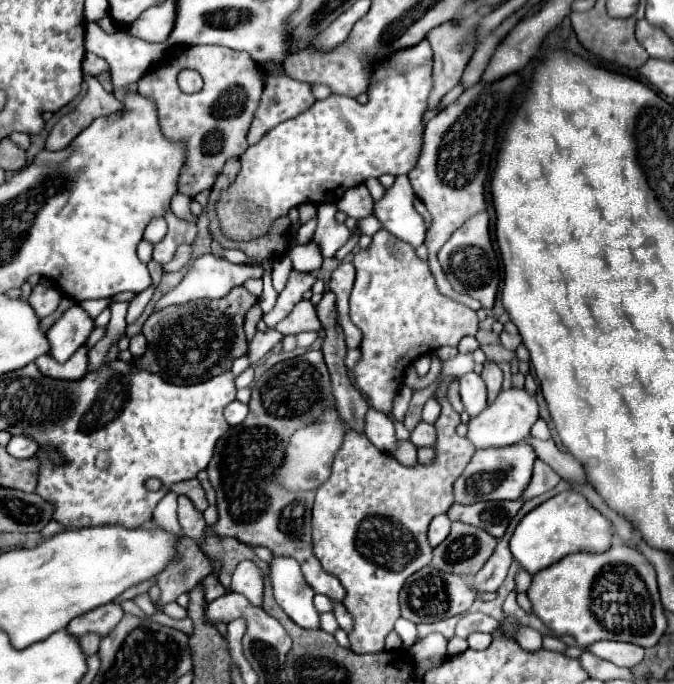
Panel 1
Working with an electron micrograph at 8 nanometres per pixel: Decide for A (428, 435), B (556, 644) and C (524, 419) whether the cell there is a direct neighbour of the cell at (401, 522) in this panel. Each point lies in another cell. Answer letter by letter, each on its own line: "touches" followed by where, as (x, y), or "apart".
A: touches (435, 434)
B: apart
C: touches (470, 442)

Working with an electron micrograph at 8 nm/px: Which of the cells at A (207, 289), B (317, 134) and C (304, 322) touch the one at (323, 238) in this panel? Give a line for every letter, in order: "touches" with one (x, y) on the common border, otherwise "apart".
A: apart
B: touches (326, 202)
C: apart

